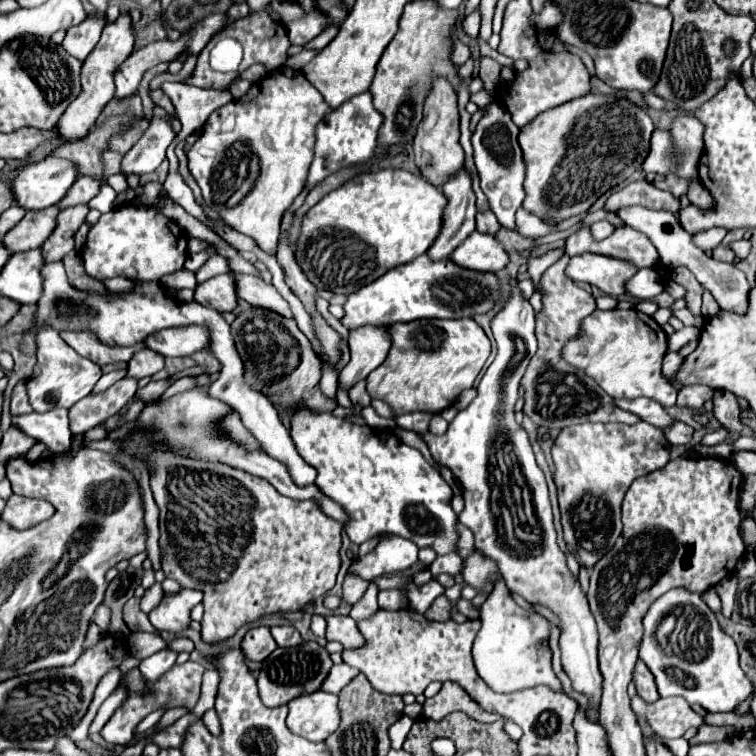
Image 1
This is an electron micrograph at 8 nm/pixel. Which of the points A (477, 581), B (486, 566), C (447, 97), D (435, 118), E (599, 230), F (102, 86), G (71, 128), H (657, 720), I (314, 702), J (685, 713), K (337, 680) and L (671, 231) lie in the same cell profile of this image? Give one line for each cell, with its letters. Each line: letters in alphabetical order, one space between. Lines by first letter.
A B
C D
E
F G
H J
I
K
L

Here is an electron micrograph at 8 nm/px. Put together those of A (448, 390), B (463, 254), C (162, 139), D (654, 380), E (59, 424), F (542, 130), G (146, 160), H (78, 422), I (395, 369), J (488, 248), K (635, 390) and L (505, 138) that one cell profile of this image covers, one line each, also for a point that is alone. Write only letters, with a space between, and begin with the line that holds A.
A I
B J
C G
D K
E
F
H
L

